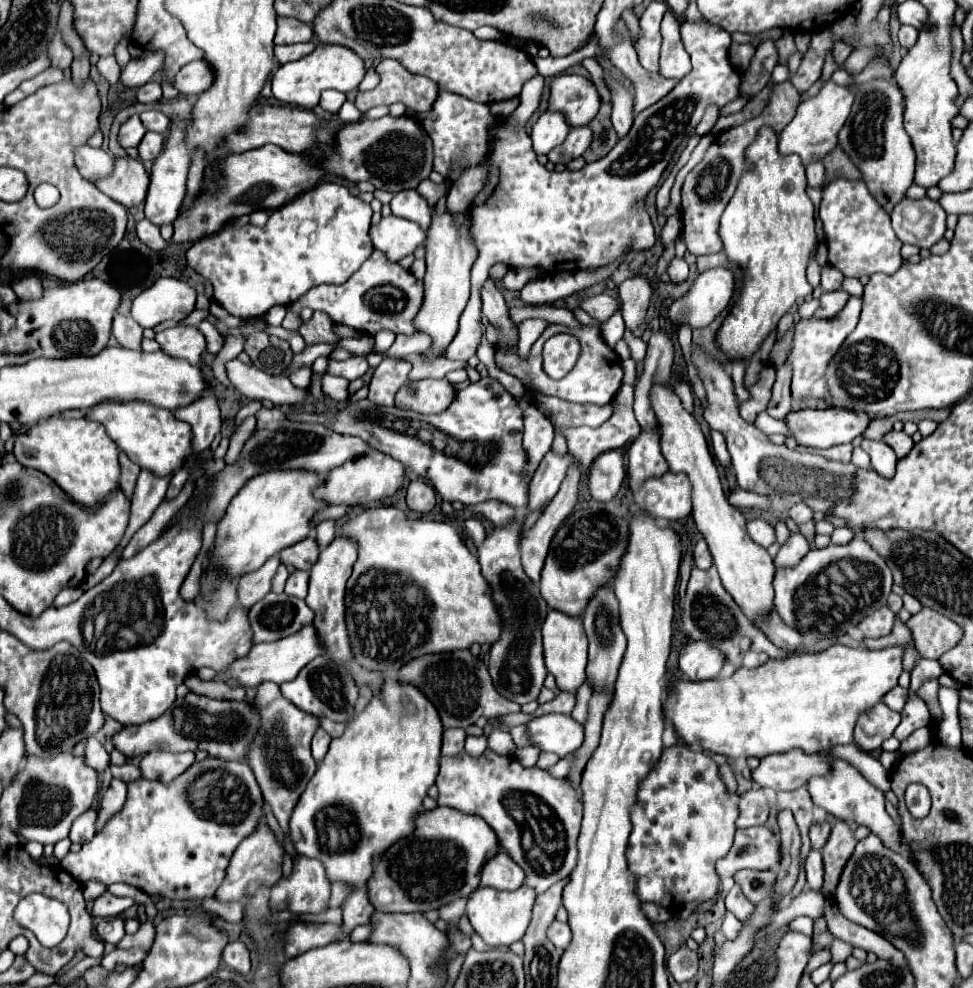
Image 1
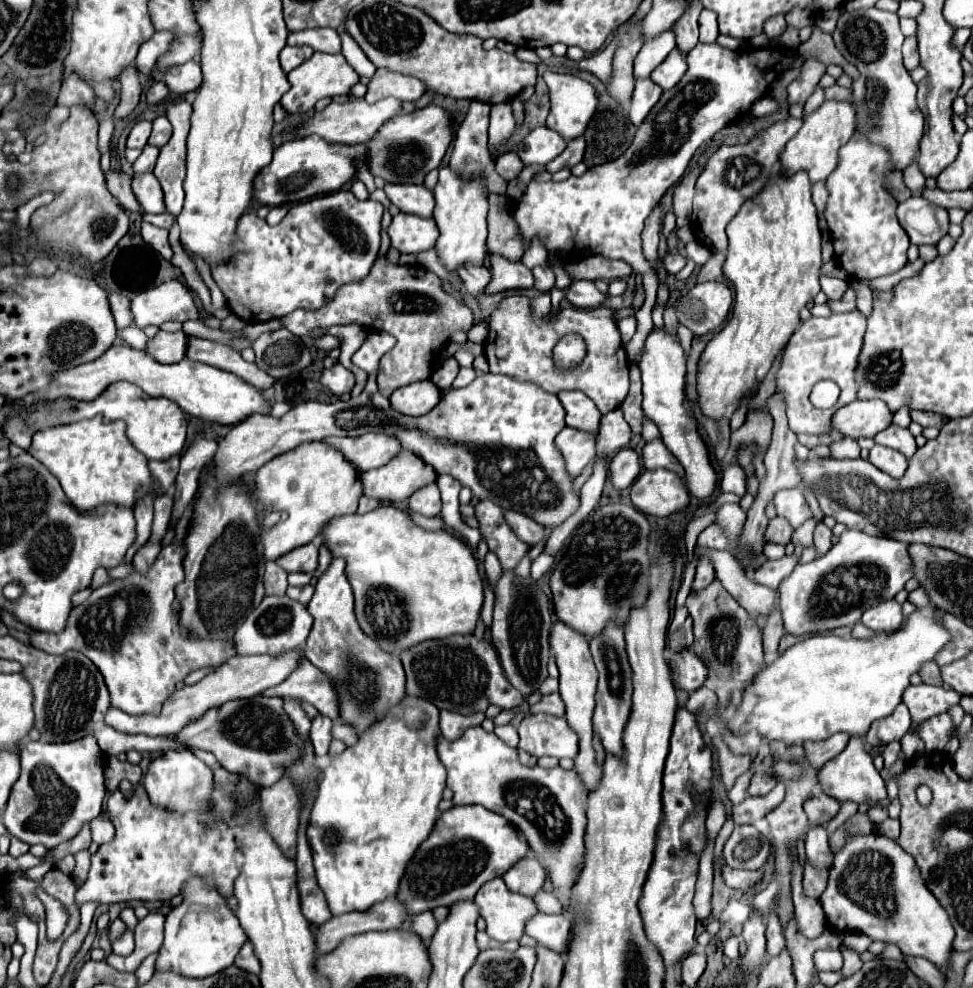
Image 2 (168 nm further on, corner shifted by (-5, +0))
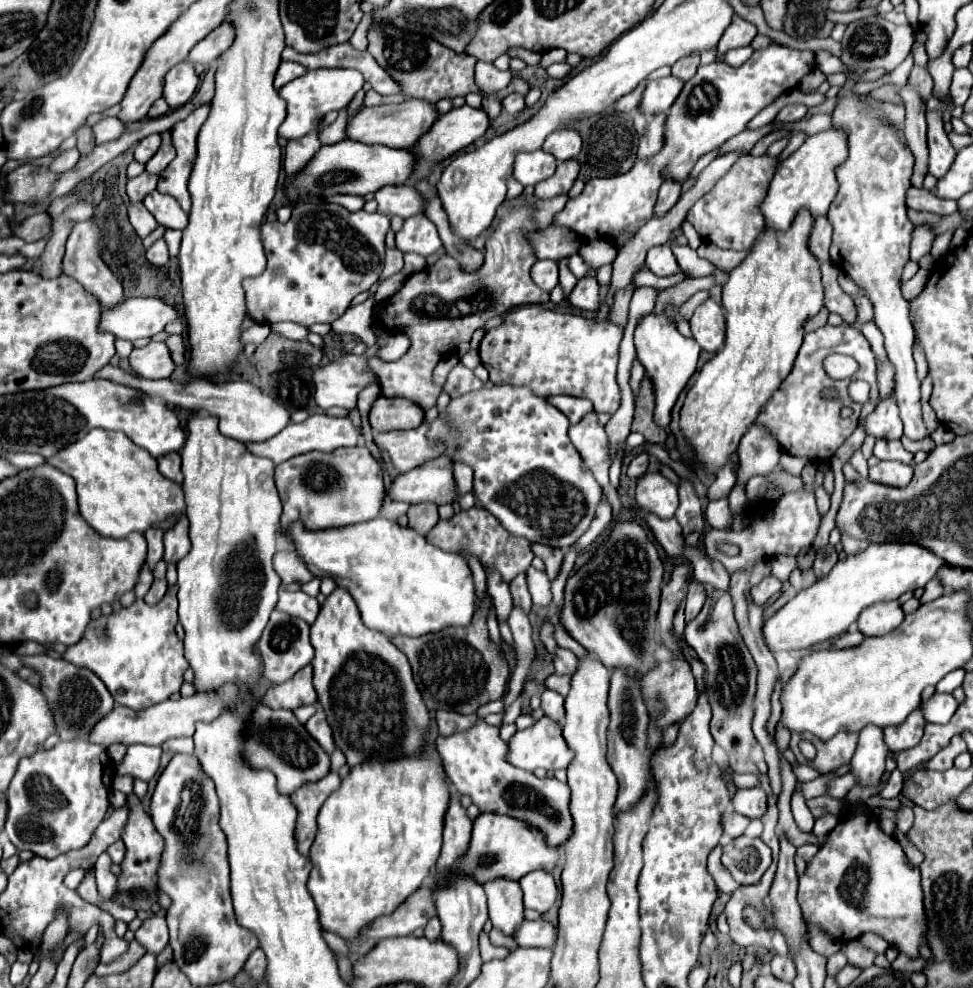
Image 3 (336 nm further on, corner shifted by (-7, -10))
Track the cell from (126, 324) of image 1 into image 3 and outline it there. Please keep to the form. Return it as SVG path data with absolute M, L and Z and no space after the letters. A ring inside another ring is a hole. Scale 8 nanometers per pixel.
M86 220L86 222L78 222L70 236L68 236L68 242L66 242L66 256L64 256L64 274L76 278L88 292L92 292L104 310L112 310L116 306L122 304L124 300L124 292L122 292L122 284L120 280L110 272L110 268L102 262L100 258L100 242L102 242L102 234L98 230L98 226L92 222L92 220Z

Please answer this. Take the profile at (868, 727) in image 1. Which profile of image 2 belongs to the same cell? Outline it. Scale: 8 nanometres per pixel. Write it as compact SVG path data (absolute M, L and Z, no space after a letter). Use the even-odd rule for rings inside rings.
M898 704L892 716L886 716L886 720L878 720L870 726L866 742L870 746L886 746L892 740L900 740L910 728L912 728L912 718L908 708L906 704Z

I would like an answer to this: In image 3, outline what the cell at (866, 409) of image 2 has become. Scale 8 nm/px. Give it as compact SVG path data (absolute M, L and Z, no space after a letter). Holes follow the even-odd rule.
M882 400L866 418L860 420L860 426L866 434L884 438L884 440L900 440L902 438L902 422L898 416L896 400Z

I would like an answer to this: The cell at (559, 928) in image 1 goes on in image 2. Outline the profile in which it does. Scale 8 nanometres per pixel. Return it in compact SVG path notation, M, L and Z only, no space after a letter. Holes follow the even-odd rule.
M538 912L526 922L526 934L550 950L564 948L570 934L570 920L564 914Z

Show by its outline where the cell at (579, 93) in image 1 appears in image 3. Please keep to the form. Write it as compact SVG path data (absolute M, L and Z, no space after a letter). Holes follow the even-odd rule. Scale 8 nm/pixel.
M564 126L564 128L552 132L546 138L544 146L542 146L542 150L550 152L558 162L564 162L568 158L576 158L578 152L580 152L580 148L582 148L582 138L570 126Z

